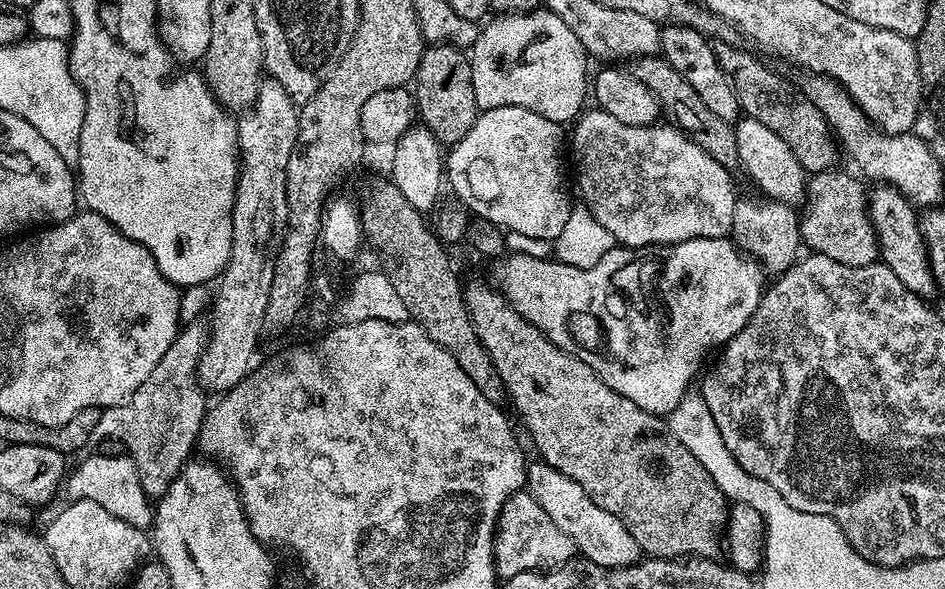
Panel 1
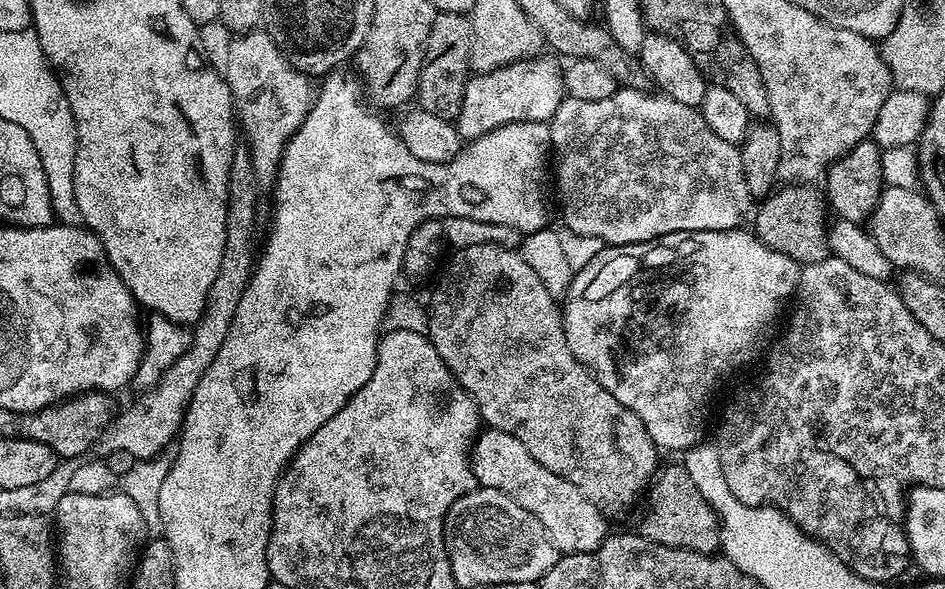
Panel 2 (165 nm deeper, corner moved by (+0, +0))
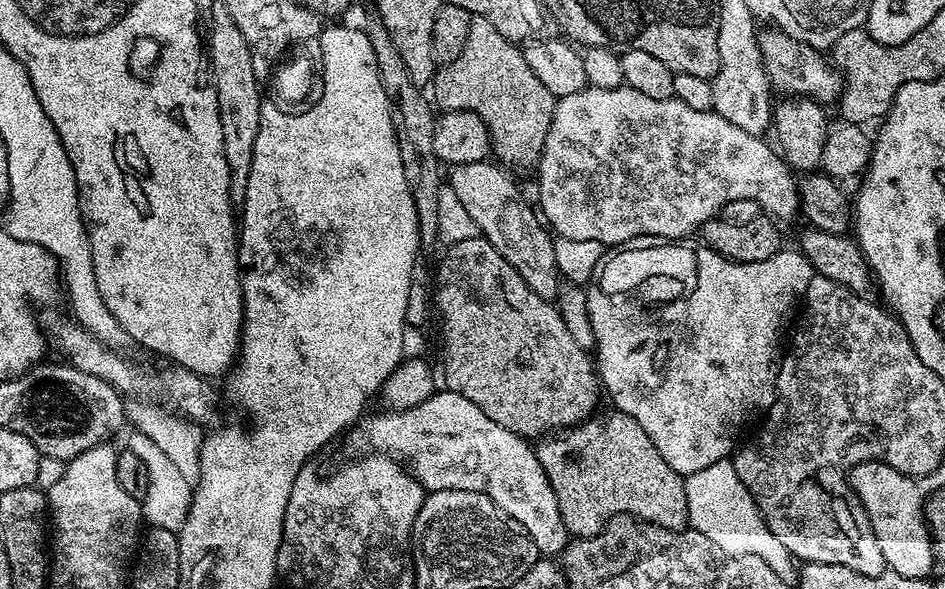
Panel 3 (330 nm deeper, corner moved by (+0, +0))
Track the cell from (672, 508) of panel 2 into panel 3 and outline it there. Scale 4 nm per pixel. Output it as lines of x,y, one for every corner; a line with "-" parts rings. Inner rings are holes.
615,410
607,411
593,414
559,434
541,439
535,445
536,457
538,462
542,462
542,470
554,490
554,498
558,498
558,510
569,537
585,540
596,536
604,530
612,516
636,516
640,520
679,532
688,524
685,477
666,466
666,458
658,454
658,446
646,438
646,430
642,430
634,418

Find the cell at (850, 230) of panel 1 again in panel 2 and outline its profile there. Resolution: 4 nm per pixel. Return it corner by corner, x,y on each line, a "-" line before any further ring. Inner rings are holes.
792,182
787,186
780,187
777,187
761,203
765,204
757,210
754,235
763,244
770,246
770,250
778,250
778,254
786,254
790,258
794,258
801,266
813,264
819,260
827,260
830,253
828,251
826,219
824,220
826,200
821,189
809,186
804,182

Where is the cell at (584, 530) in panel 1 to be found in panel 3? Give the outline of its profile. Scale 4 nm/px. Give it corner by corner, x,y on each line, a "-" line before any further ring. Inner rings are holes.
436,390
431,398
415,404
413,408
384,410
381,416
370,416
361,419
347,433
348,444
356,451
353,453
371,450
400,461
428,492
470,490
486,494
507,516
514,518
514,522
518,522
526,530
526,534
530,534
534,546
538,546
545,557
559,557
568,547
570,537
558,510
558,498
554,498
554,490
542,470
542,462
538,462
535,447
525,437
506,430
506,426
498,426
494,418
486,418
486,414
482,414
482,410
478,410
478,406
470,402
470,398
462,398
462,394
457,392

